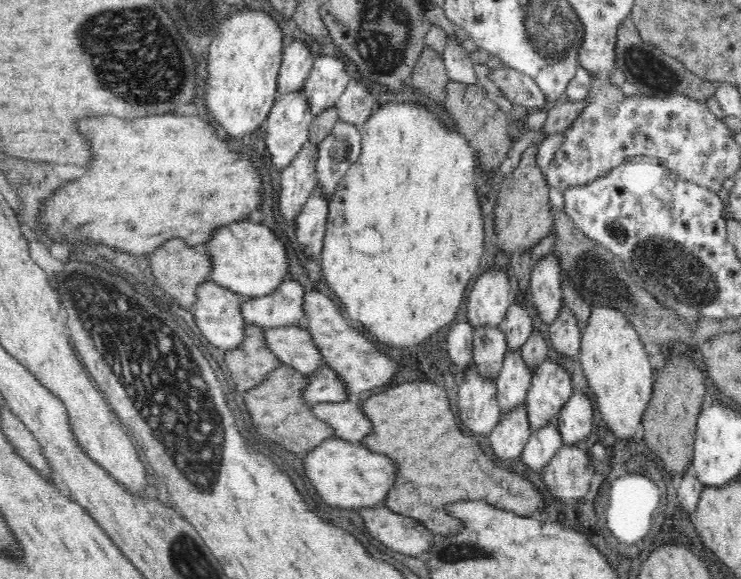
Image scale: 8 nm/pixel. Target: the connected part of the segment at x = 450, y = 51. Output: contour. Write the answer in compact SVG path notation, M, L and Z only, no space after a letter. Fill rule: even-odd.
M448 38L442 59L446 67L446 77L452 83L460 83L463 86L476 86L478 79L473 67L473 62L461 45L459 38Z

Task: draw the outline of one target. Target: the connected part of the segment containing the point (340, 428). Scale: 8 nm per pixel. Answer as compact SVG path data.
M354 398L342 402L310 403L308 410L316 420L328 425L333 438L341 441L360 442L371 430L368 417L360 412L360 404Z

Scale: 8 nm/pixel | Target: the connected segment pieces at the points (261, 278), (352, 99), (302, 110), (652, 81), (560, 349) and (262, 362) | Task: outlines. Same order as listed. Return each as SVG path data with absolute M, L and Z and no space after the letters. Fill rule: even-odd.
M246 220L222 228L216 226L200 248L208 257L207 280L244 298L270 294L282 280L289 278L289 258L284 243L263 223Z
M351 76L346 91L338 98L335 107L338 120L362 128L378 105L370 85Z
M302 91L286 96L278 96L264 122L266 128L264 144L266 144L266 150L270 154L270 162L276 168L276 172L278 170L283 171L300 153L304 144L309 142L309 130L313 118L306 100Z
M627 17L618 30L616 39L616 65L626 75L626 81L636 86L638 94L646 97L667 98L674 94L684 94L684 96L694 96L701 103L706 103L707 99L714 97L718 88L717 82L700 80L698 76L690 74L678 59L664 53L658 47L642 41L638 28L633 21Z
M561 307L555 321L548 328L548 340L556 356L564 360L574 360L579 355L581 333L572 311Z
M245 325L240 344L224 354L224 364L232 376L233 386L241 393L262 382L280 366L280 361L265 348L260 332L261 327Z

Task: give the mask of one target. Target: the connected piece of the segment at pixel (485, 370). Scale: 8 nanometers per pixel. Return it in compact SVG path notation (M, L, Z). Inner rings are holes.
M499 326L473 331L472 369L476 369L476 376L495 381L506 353L504 334Z

